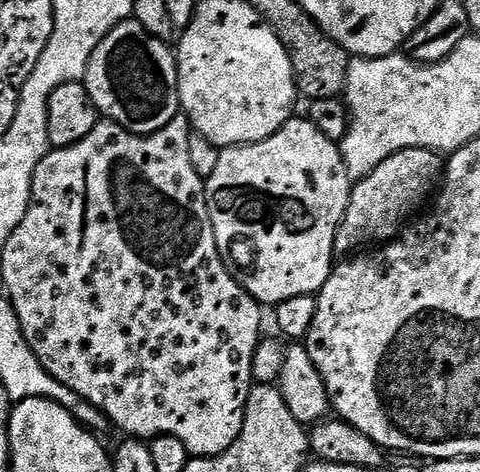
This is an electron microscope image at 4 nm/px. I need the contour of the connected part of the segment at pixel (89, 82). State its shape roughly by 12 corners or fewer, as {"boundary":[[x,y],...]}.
{"boundary":[[135,20],[95,48],[98,115],[132,134],[182,109],[177,56]]}

